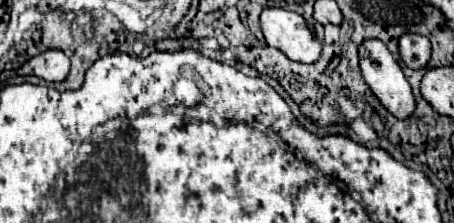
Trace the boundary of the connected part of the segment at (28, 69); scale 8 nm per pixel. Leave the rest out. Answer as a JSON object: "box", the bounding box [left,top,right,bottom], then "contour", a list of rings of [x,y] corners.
{"box":[20,50,70,82],"contour":[[[46,50],[30,58],[20,74],[34,74],[46,82],[62,82],[70,72],[70,58],[62,50]]]}

